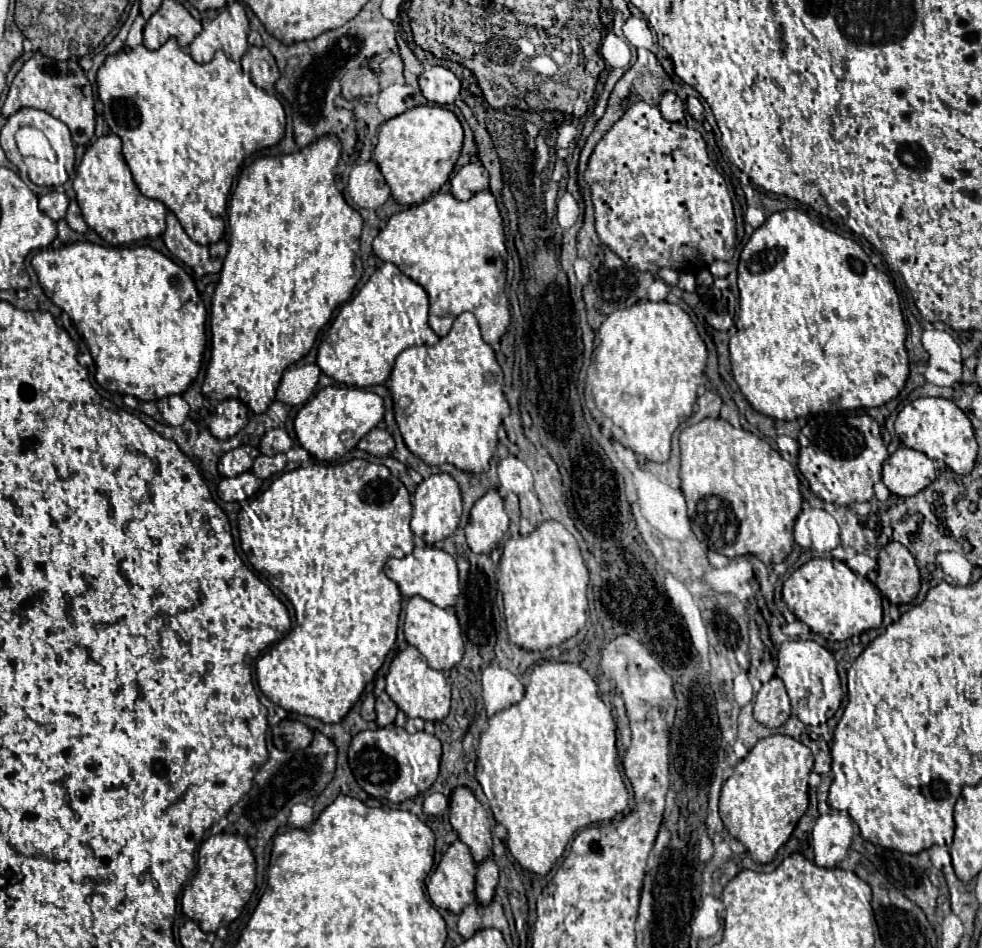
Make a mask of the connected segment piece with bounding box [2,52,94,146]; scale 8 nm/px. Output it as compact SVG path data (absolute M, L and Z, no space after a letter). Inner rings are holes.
M36 52L28 62L24 62L24 66L16 74L16 78L8 90L6 102L2 106L2 116L8 118L14 112L18 112L20 108L38 108L38 110L52 114L54 118L58 118L60 122L64 122L68 126L74 144L88 146L90 138L94 136L92 86L76 60L56 62L56 60L46 58L40 52Z

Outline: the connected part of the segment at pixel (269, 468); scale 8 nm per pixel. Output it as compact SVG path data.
M260 454L254 460L252 474L258 476L258 478L270 478L272 474L282 472L284 466L286 466L286 454L276 454L276 456L264 456L264 454Z

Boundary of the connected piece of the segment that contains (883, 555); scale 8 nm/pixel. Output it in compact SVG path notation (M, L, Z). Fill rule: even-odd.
M888 542L878 554L878 590L892 604L908 604L920 590L920 574L914 556L900 542Z

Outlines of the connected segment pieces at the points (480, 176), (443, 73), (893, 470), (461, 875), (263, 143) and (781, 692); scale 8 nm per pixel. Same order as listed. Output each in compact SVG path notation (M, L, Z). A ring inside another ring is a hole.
M466 164L452 176L450 192L454 194L454 198L466 202L476 192L488 190L488 180L490 180L490 174L482 164Z
M428 66L420 76L420 88L428 102L446 106L454 104L460 94L460 80L442 66Z
M900 446L886 462L882 470L882 482L896 496L914 496L936 478L934 462L912 448Z
M456 840L444 852L426 886L428 896L436 908L460 914L468 904L476 902L474 894L476 862L470 848Z
M170 38L166 44L162 44L158 50L148 50L146 46L136 46L132 50L120 50L116 54L106 56L104 64L100 66L98 74L96 74L96 84L98 84L98 96L104 104L104 120L110 126L110 130L120 136L122 140L122 152L126 158L126 164L130 166L130 172L134 176L136 186L140 188L140 192L148 198L160 200L166 204L168 210L172 210L176 214L176 218L180 220L182 228L186 230L186 234L198 242L198 244L214 244L224 236L224 228L226 228L226 206L228 206L228 196L232 190L232 182L240 172L242 162L254 154L260 148L268 148L274 146L276 142L282 140L284 136L284 126L286 126L286 116L284 116L284 108L280 104L280 100L272 94L266 94L264 90L260 90L258 86L252 84L250 76L242 70L240 64L236 64L234 60L230 60L224 52L216 52L214 60L208 64L196 64L190 54L186 50L182 50L176 42L176 38Z
M774 676L770 682L762 684L762 688L756 694L754 718L768 728L778 728L788 720L788 716L790 716L790 700L784 682Z

